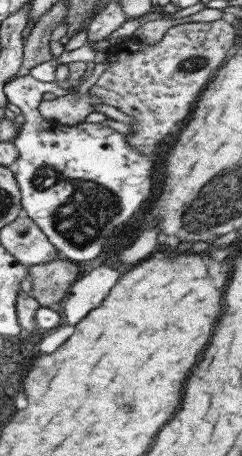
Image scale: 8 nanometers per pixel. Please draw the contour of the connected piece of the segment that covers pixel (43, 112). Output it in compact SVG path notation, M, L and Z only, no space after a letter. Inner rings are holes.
M66 95L56 97L52 101L42 101L38 106L38 114L44 120L55 120L63 125L75 125L84 121L84 119L94 111L94 106L102 105L102 100L94 96Z

